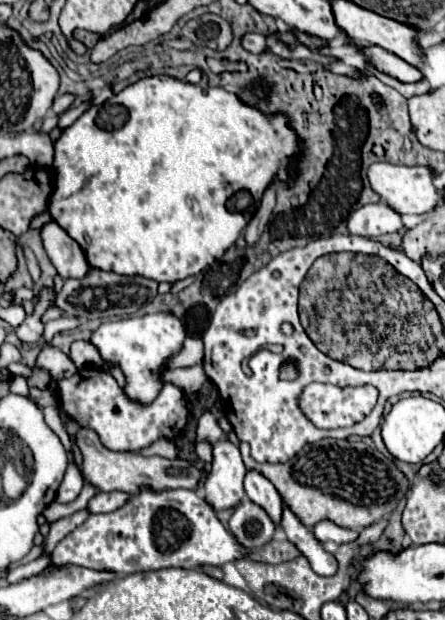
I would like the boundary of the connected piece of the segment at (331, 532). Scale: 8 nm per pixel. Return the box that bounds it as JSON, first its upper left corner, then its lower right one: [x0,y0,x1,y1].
[311,521,357,545]

